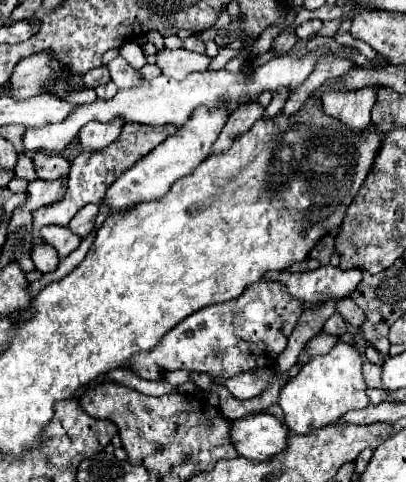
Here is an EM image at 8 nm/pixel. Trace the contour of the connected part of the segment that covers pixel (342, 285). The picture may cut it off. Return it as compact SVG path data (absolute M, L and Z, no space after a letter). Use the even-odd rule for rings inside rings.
M333 265L319 267L315 271L303 271L303 273L289 273L289 271L269 271L263 277L281 281L287 285L287 291L303 301L303 303L325 303L329 299L345 299L355 291L355 285L361 281L361 269L349 269L343 271Z

